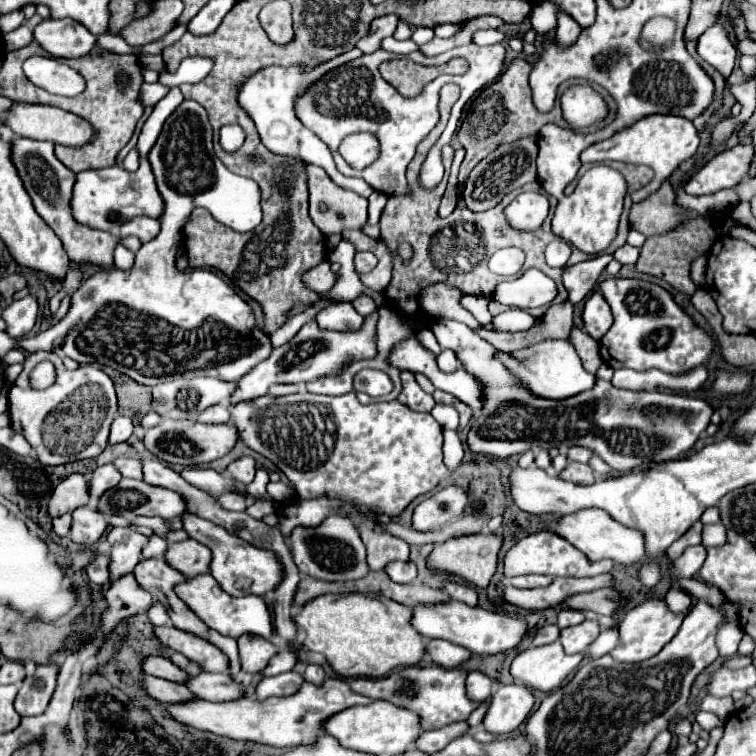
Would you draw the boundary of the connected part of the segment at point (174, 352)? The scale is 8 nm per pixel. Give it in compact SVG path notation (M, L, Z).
M182 101L178 109L166 119L160 137L148 153L148 161L152 165L158 189L164 199L160 235L150 243L142 245L140 253L136 253L134 269L102 269L92 277L84 279L72 295L72 307L68 315L36 337L18 339L18 347L30 353L40 349L56 351L58 355L64 353L76 359L78 363L94 361L112 367L142 385L158 385L174 377L198 375L216 377L220 381L238 381L272 353L270 337L256 327L252 307L238 293L234 293L230 283L226 283L222 277L208 269L178 271L174 263L178 253L178 241L182 241L182 227L194 207L208 205L208 211L226 227L236 231L250 231L262 219L260 189L252 179L230 173L214 155L212 127L208 123L206 109L196 101Z

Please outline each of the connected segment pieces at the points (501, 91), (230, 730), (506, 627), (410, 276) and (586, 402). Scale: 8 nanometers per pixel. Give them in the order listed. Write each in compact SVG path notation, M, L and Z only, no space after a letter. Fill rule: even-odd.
M512 61L508 69L500 75L500 79L486 89L480 91L480 95L472 101L472 111L466 113L466 119L462 121L462 127L458 131L458 139L462 147L466 149L466 157L462 161L460 173L470 173L478 161L482 161L486 155L490 155L498 145L512 143L522 137L536 135L546 123L556 123L560 127L568 127L562 115L548 113L542 115L532 105L532 91L528 85L530 75L530 63L528 61Z
M332 675L324 681L322 687L304 683L302 689L290 697L270 697L266 701L242 697L238 701L228 701L228 703L212 703L204 699L198 699L198 701L194 699L188 703L170 705L168 711L176 721L184 725L192 725L202 731L210 731L214 735L288 749L288 747L300 747L300 745L314 745L320 733L324 731L322 727L324 721L330 719L330 715L336 715L354 705L368 705L372 701L374 699L370 697L360 697L352 693L348 683L342 677Z
M448 601L448 603L438 603L438 605L416 605L412 617L412 625L418 633L422 633L428 639L444 639L454 645L466 647L476 655L498 655L498 653L508 653L514 647L520 645L520 641L528 633L528 625L522 619L488 611L482 607L470 607L460 601Z
M450 145L442 148L442 160L445 174L440 184L433 191L427 190L422 199L418 199L418 187L412 189L410 195L392 195L388 197L380 217L380 237L390 247L393 255L392 281L390 287L384 289L384 297L388 299L388 305L402 313L402 315L420 315L420 321L430 325L430 317L422 315L420 305L420 291L432 283L444 283L448 287L456 287L466 295L486 295L490 297L500 283L500 277L488 271L488 259L502 247L518 247L526 253L524 267L536 267L542 273L546 273L550 279L556 281L558 297L552 303L566 301L568 293L562 285L562 269L552 269L544 261L544 249L550 241L556 239L552 229L536 229L530 233L520 233L510 227L510 223L504 217L504 203L488 209L484 213L472 213L466 209L466 205L456 205L450 217L441 218L438 215L440 197L444 194L454 149ZM408 243L412 247L412 257L408 263L399 264L398 245Z
M436 319L432 325L432 331L440 343L442 349L452 349L460 363L468 369L470 375L478 377L482 381L484 397L482 397L482 411L476 417L476 423L472 423L468 431L468 447L472 453L480 453L492 459L510 459L514 455L522 455L528 449L552 449L552 447L572 447L582 445L592 449L596 455L600 455L612 469L630 473L634 469L648 467L652 461L662 463L670 459L678 459L682 453L692 449L698 435L708 427L712 417L712 407L698 397L680 397L680 395L668 395L658 391L626 391L616 389L612 383L598 379L596 385L590 391L582 391L574 397L550 401L546 397L534 397L524 385L518 385L518 379L512 377L512 373L498 361L496 347L484 341L474 329L470 329L464 323L452 321L452 319Z

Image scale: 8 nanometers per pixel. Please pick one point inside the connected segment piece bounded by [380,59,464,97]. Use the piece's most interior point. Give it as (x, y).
(408, 78)

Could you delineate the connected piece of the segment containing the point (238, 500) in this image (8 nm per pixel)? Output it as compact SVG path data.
M222 493L218 497L218 503L230 511L246 511L248 497L244 493Z

